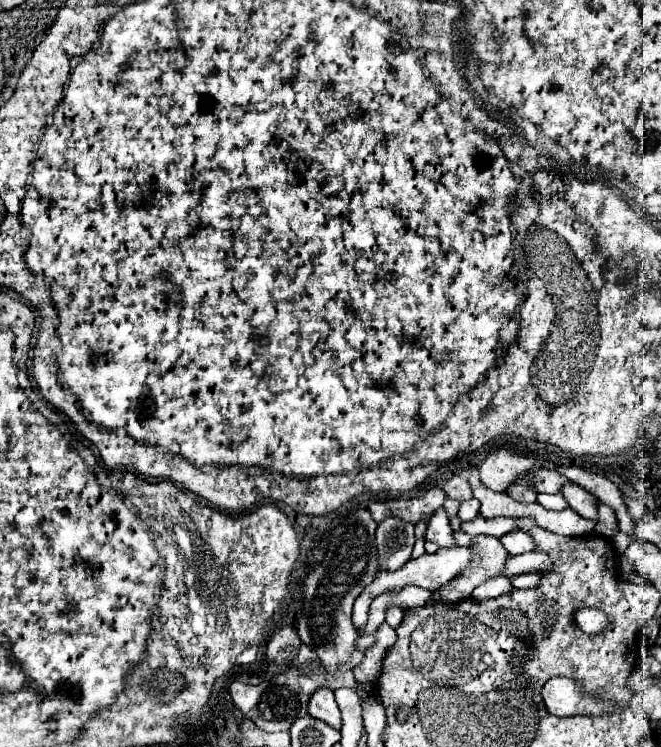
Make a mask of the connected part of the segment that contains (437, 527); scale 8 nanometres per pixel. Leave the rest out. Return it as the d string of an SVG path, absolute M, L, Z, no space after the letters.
M440 507L436 511L436 515L430 519L428 527L426 527L426 539L436 543L438 547L454 547L456 541L454 541L454 531L448 523L448 517L444 513L444 509Z

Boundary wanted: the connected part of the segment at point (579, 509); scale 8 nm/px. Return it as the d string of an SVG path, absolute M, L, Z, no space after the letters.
M574 483L564 485L564 487L562 487L562 495L566 497L570 509L576 511L580 517L584 517L584 519L592 519L592 521L598 519L596 499L594 499L588 491L584 491L580 485L574 485Z

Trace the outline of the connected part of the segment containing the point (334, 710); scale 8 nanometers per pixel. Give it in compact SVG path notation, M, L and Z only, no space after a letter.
M320 689L320 691L316 691L316 695L312 695L310 705L308 705L308 713L314 719L320 719L320 721L328 723L330 727L342 729L340 709L338 709L338 703L336 703L334 693L330 689Z

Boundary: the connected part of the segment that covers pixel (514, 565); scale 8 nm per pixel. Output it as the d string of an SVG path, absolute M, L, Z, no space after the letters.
M527 552L521 555L509 555L506 561L504 575L516 577L522 573L546 573L552 571L552 561L541 552Z

